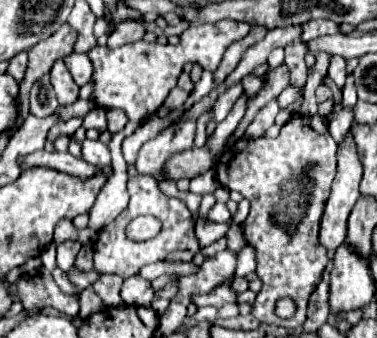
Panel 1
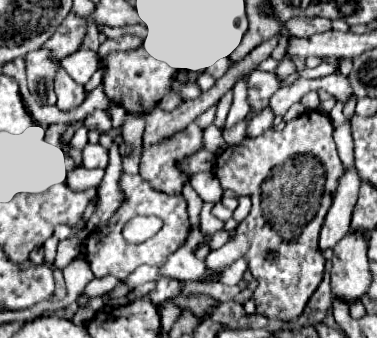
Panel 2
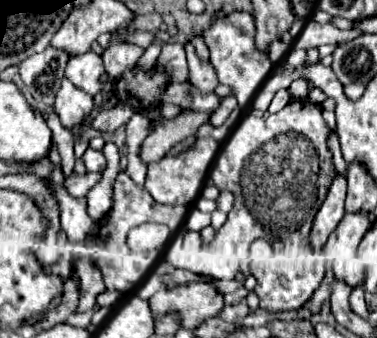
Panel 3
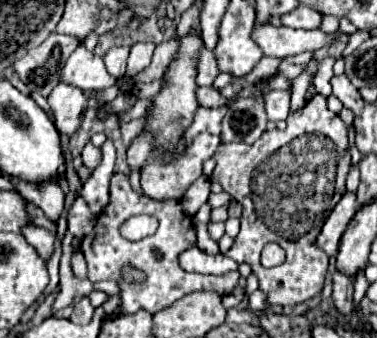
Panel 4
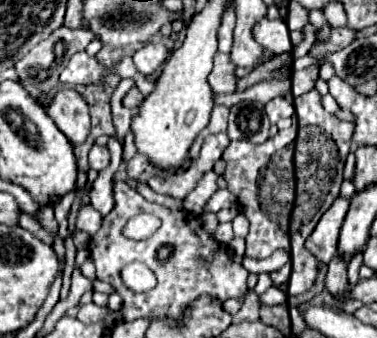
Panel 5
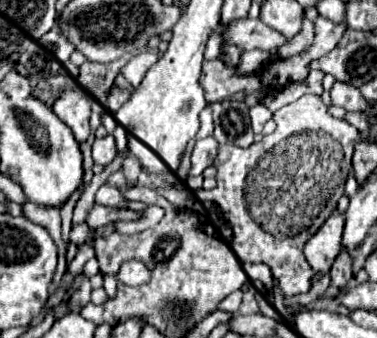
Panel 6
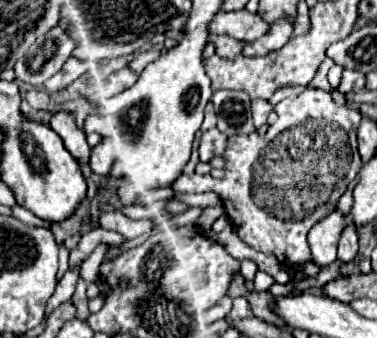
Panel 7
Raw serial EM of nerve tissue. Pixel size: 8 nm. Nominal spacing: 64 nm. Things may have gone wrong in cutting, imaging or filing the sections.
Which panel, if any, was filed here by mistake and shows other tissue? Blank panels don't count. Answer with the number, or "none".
none

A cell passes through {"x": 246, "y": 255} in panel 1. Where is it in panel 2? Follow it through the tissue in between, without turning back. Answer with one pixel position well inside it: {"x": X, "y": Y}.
{"x": 233, "y": 275}

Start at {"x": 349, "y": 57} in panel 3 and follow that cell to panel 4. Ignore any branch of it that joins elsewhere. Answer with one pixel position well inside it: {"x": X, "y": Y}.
{"x": 373, "y": 62}

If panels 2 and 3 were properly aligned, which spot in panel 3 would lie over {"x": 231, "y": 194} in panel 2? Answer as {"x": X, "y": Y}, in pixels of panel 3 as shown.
{"x": 216, "y": 185}

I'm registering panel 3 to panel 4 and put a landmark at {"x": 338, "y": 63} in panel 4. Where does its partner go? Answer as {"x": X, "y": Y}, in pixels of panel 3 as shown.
{"x": 324, "y": 55}

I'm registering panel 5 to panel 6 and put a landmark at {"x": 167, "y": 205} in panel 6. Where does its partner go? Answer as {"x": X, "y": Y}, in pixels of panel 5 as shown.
{"x": 165, "y": 212}

